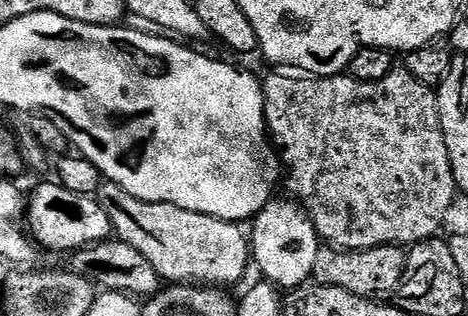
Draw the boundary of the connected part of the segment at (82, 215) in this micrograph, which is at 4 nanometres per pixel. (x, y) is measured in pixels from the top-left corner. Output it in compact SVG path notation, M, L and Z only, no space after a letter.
M57 181L42 183L34 192L29 192L24 222L35 244L44 249L51 247L54 251L89 247L114 235L112 221L97 197L72 193L72 189L64 189Z

